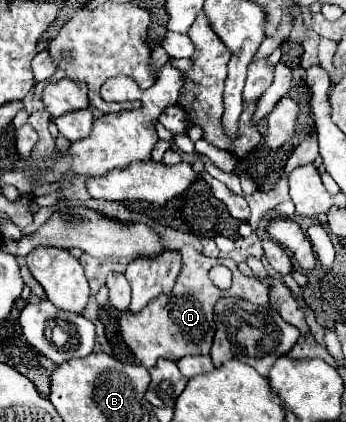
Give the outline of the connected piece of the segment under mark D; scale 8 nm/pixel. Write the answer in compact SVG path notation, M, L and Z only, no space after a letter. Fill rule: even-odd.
M192 246L180 248L182 256L182 270L180 276L176 278L176 284L170 294L160 294L156 302L150 302L146 308L142 308L140 314L122 314L120 316L120 332L128 348L134 352L134 356L146 366L152 368L158 358L166 358L172 362L178 362L184 356L194 356L194 354L208 354L212 348L214 340L214 306L220 298L232 296L232 298L242 298L248 300L256 306L264 306L264 310L270 310L268 302L268 288L256 280L240 274L236 268L236 262L230 258L208 258L194 250ZM216 264L224 264L232 270L232 288L230 290L220 290L216 288L210 278L208 270Z

